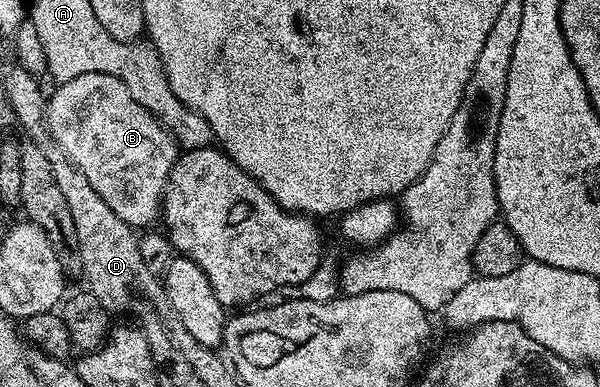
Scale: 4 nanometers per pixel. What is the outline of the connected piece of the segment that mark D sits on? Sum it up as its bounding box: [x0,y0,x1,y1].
[47,149,163,312]

